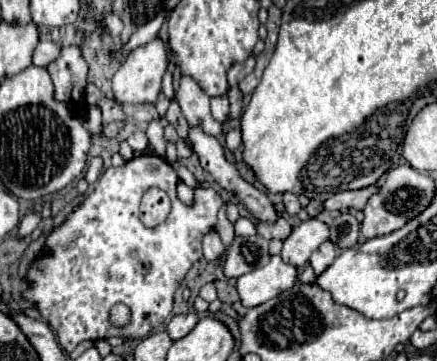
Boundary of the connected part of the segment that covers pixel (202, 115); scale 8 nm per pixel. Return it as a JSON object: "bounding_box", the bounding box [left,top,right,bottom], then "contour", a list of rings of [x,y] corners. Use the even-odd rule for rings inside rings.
{"bounding_box":[176,77,222,137],"contour":[[[182,77],[180,89],[176,91],[176,101],[190,127],[200,127],[204,133],[214,137],[222,133],[222,125],[210,115],[210,97],[198,87],[194,79]]]}

